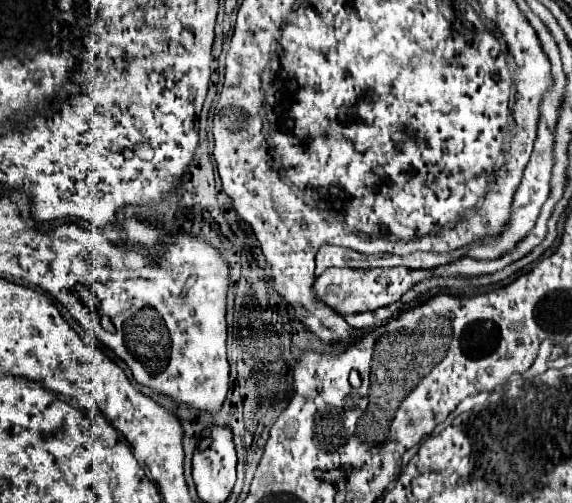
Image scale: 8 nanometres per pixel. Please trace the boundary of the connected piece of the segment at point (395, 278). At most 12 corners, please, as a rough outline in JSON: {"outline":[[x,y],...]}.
{"outline":[[329,267],[317,277],[323,303],[343,313],[401,299],[433,271]]}

